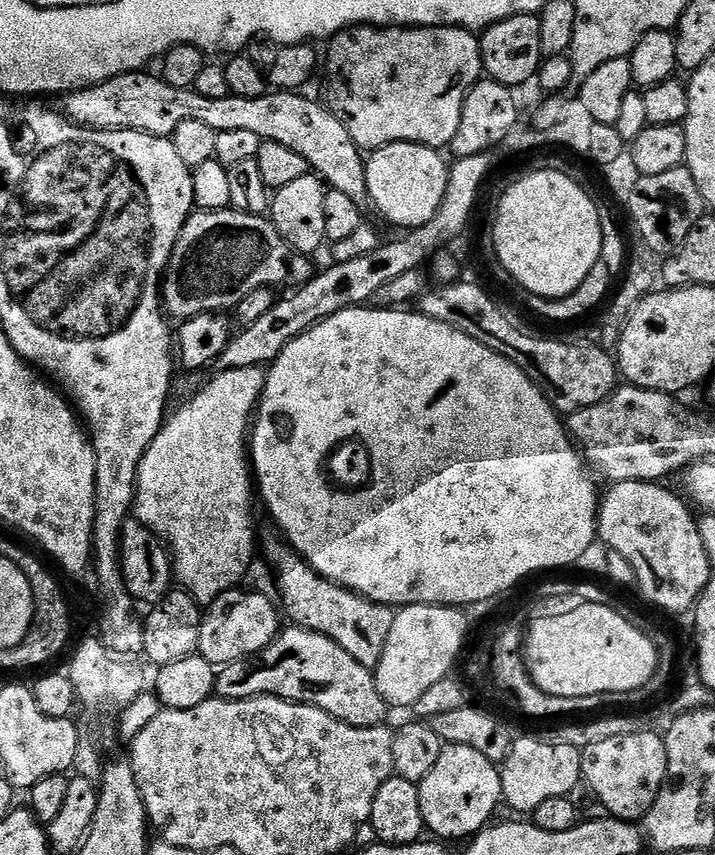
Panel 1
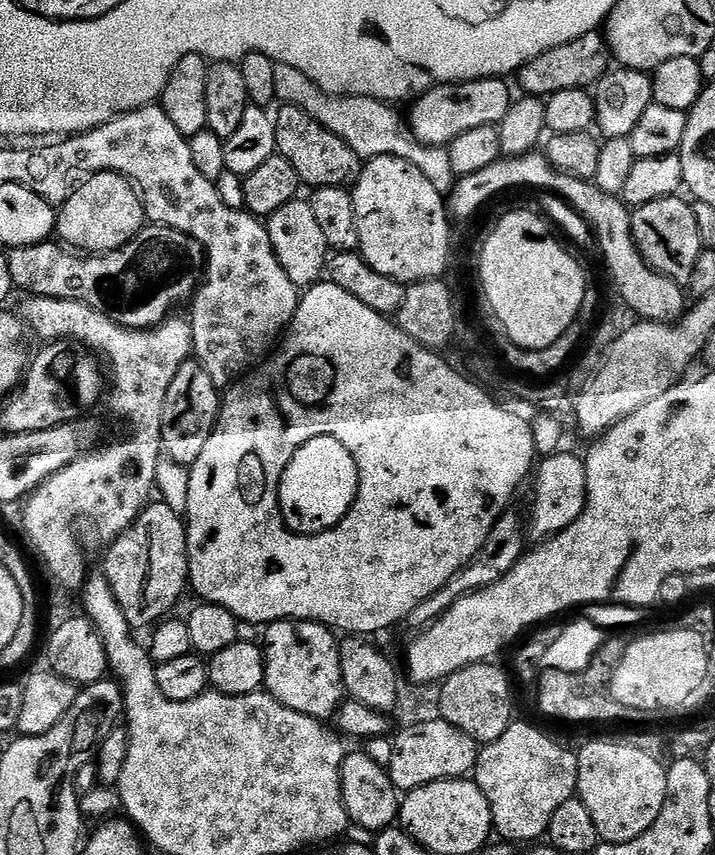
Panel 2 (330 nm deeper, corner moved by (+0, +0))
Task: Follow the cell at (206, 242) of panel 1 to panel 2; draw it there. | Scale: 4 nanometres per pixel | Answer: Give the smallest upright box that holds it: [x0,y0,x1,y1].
[7,223,206,328]

